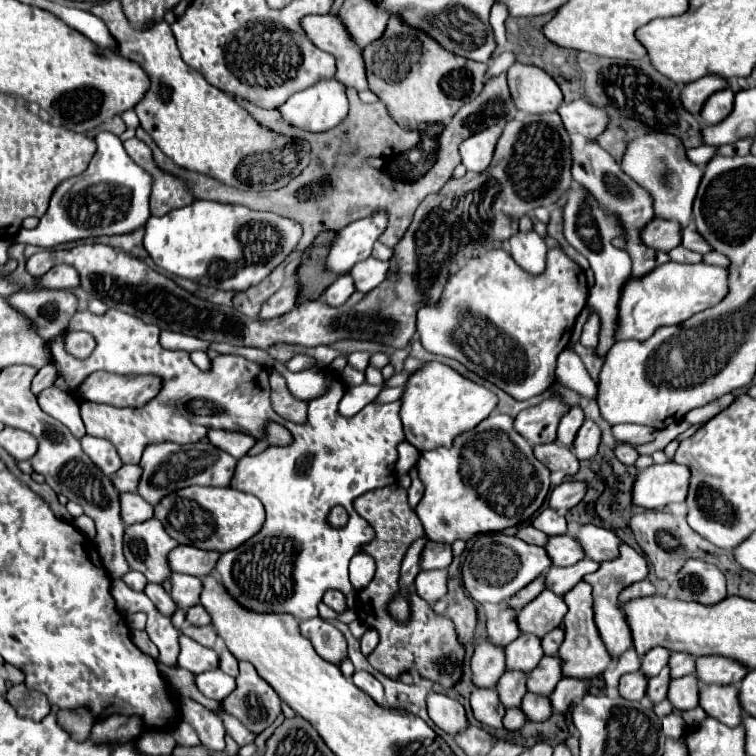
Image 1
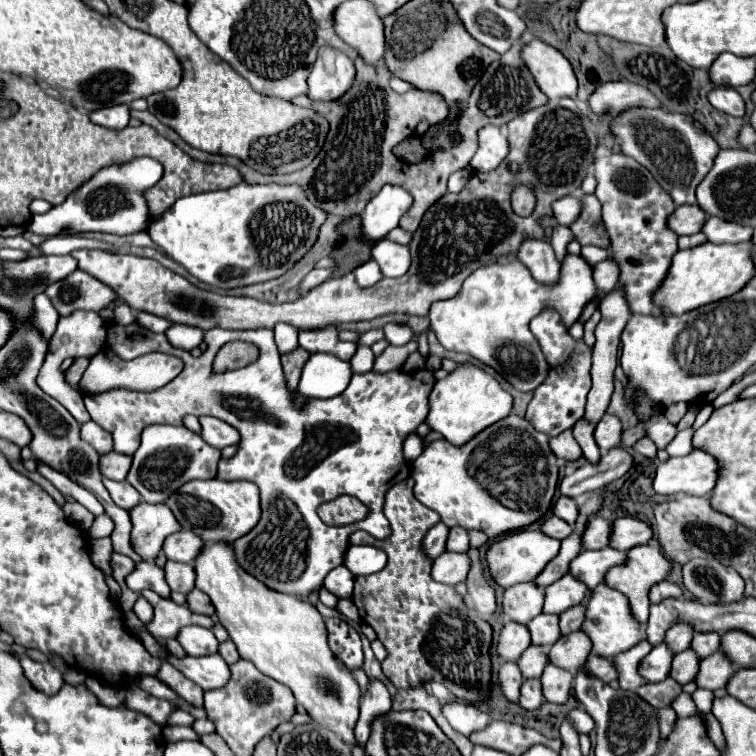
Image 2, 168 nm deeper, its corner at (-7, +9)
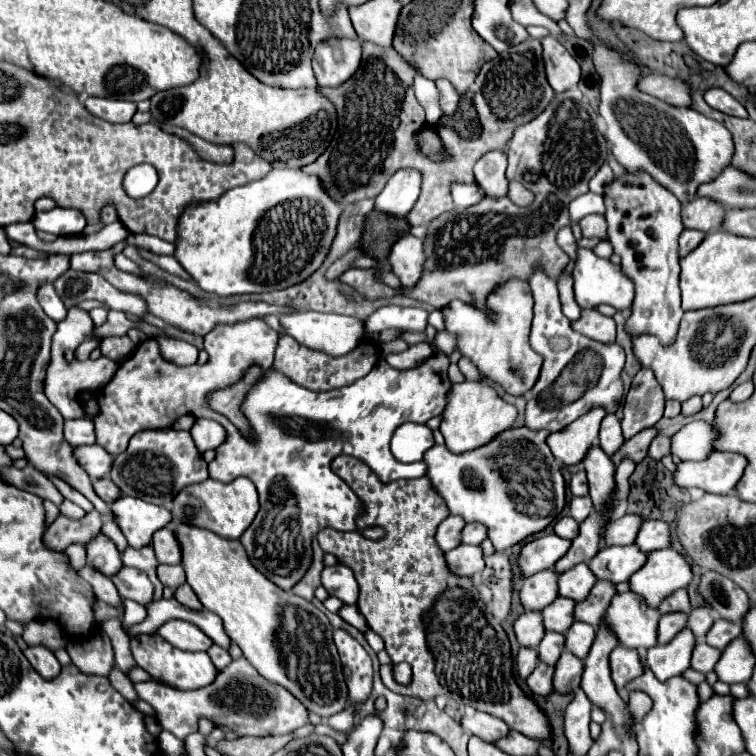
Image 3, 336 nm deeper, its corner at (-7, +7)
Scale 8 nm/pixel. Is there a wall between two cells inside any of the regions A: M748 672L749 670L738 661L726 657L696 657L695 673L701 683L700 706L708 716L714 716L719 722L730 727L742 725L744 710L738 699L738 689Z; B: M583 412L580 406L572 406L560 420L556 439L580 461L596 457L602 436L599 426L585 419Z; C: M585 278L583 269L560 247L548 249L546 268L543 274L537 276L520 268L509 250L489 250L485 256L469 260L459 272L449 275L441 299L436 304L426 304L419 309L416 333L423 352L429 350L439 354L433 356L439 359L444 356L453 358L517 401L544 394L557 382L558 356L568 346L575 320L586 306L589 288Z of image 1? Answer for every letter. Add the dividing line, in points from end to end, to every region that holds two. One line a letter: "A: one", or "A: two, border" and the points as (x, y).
A: two, border (701, 684), (729, 684), (737, 689)
B: two, border (586, 419), (576, 431), (570, 450)
C: one

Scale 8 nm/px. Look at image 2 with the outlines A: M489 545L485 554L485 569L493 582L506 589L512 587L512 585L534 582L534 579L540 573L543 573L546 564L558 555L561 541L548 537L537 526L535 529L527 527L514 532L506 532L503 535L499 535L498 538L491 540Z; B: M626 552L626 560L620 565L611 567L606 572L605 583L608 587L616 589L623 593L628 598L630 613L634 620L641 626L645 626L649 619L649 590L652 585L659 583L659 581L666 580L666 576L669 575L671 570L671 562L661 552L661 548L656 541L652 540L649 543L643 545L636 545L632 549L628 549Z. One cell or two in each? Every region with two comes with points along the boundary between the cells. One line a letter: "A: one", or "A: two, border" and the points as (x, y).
A: one
B: one

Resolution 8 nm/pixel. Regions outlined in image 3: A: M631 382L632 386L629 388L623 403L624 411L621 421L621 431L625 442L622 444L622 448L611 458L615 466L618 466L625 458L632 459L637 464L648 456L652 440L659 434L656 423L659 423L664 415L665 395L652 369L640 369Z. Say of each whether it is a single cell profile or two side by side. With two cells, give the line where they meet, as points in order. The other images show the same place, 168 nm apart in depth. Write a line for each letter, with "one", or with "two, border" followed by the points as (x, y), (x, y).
A: two, border (655, 426), (647, 426), (625, 441)

